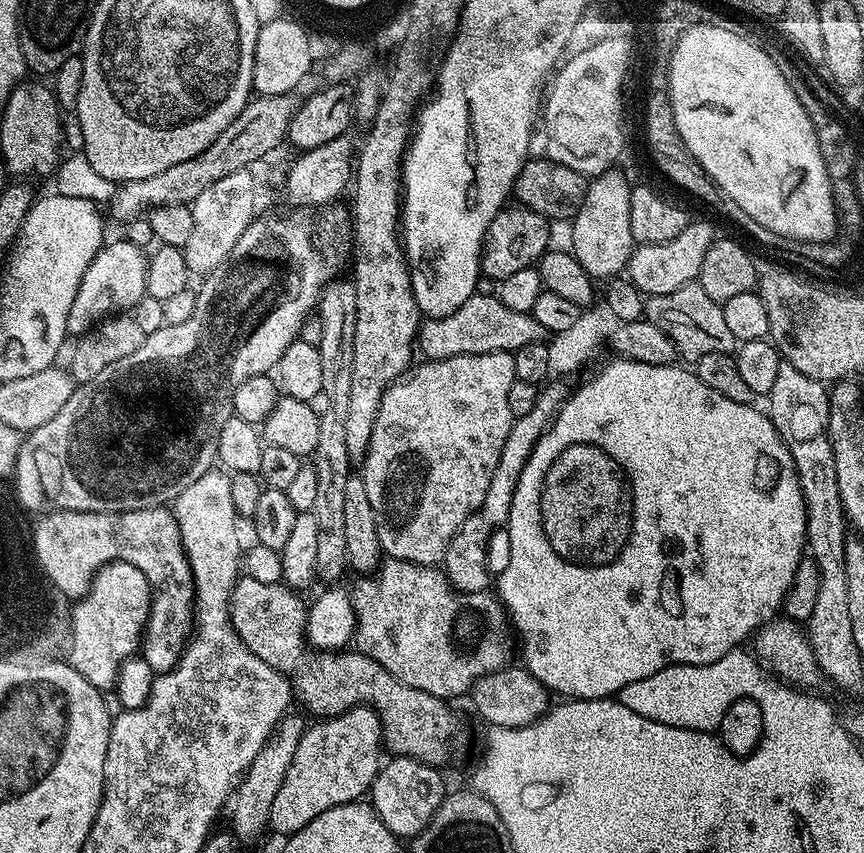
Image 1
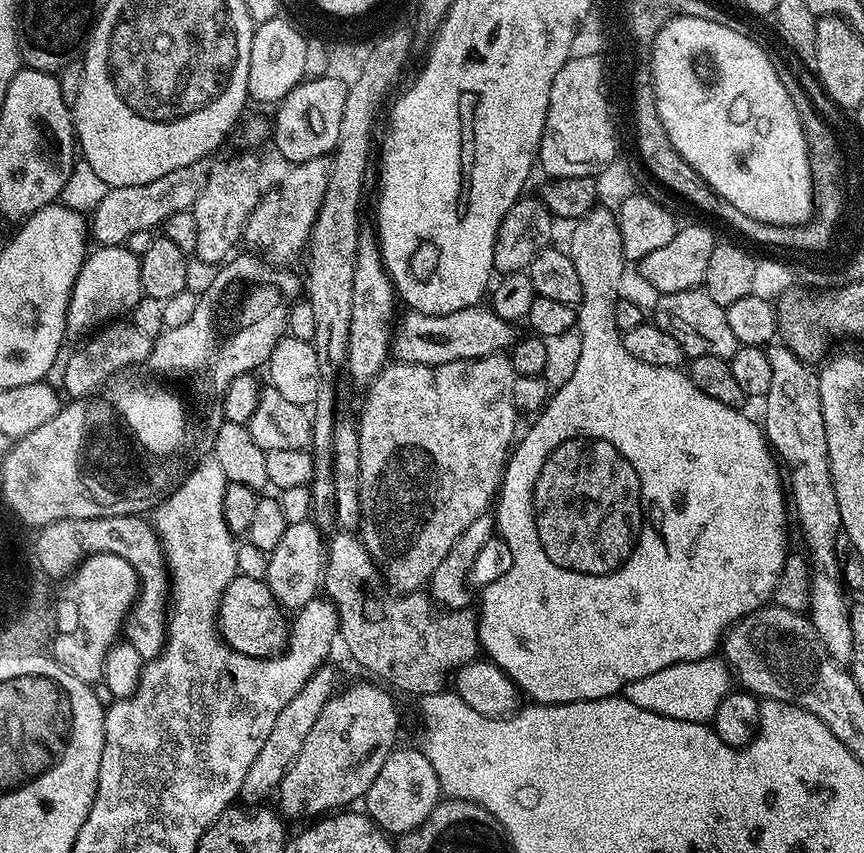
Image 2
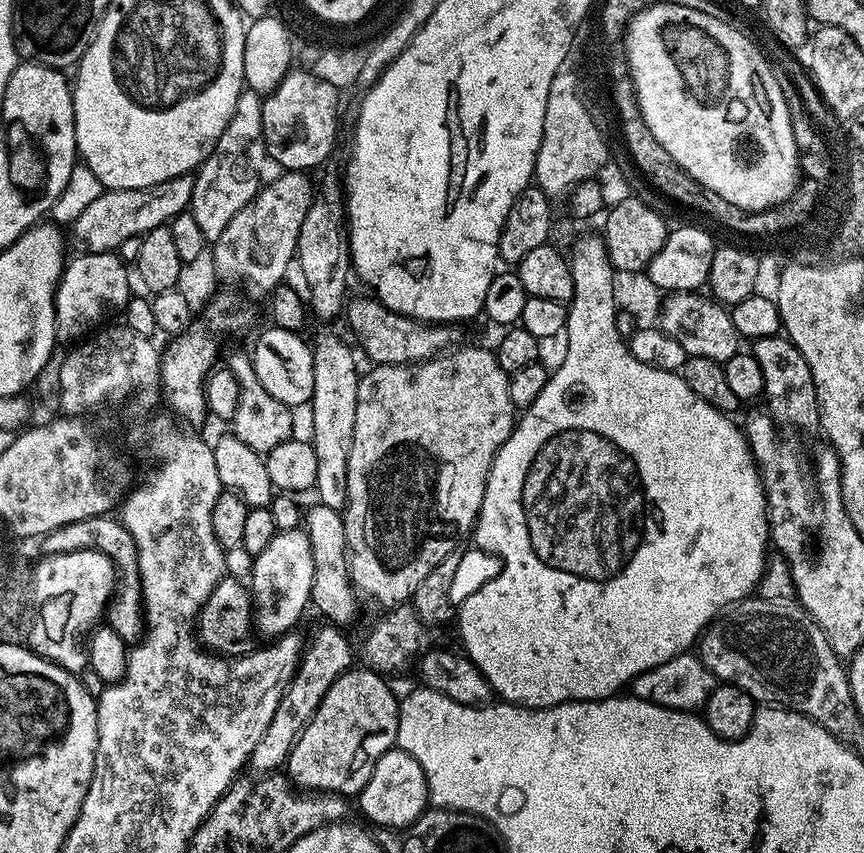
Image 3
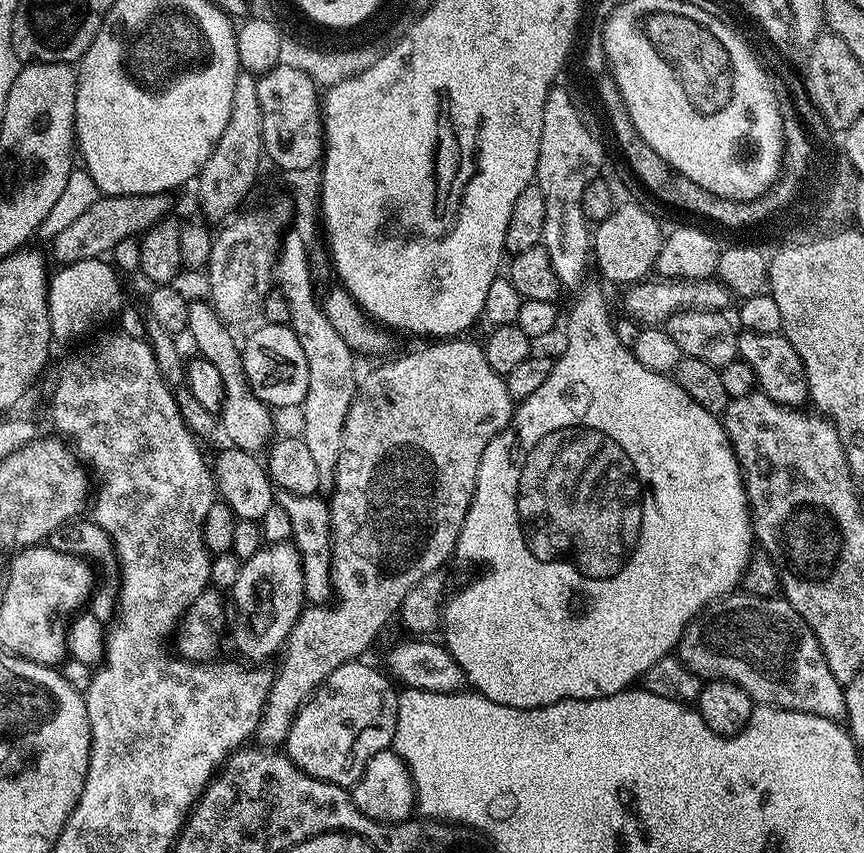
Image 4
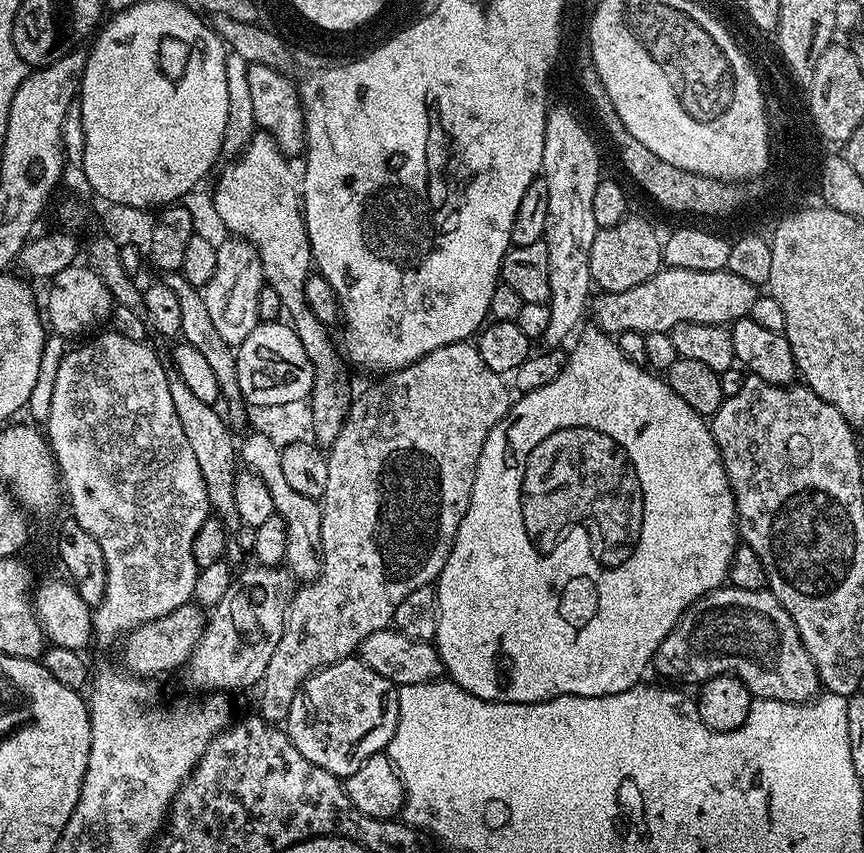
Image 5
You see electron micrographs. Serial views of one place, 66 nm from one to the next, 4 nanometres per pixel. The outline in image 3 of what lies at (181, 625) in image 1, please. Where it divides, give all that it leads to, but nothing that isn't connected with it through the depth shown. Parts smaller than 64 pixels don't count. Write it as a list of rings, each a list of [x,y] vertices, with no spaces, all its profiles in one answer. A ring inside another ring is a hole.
[[[107,515],[70,522],[43,537],[42,544],[44,544],[43,551],[48,554],[93,548],[109,556],[118,569],[118,591],[113,595],[112,603],[108,606],[107,627],[116,631],[126,642],[136,642],[143,637],[144,606],[140,595],[140,567],[136,561],[136,544],[119,519]]]

